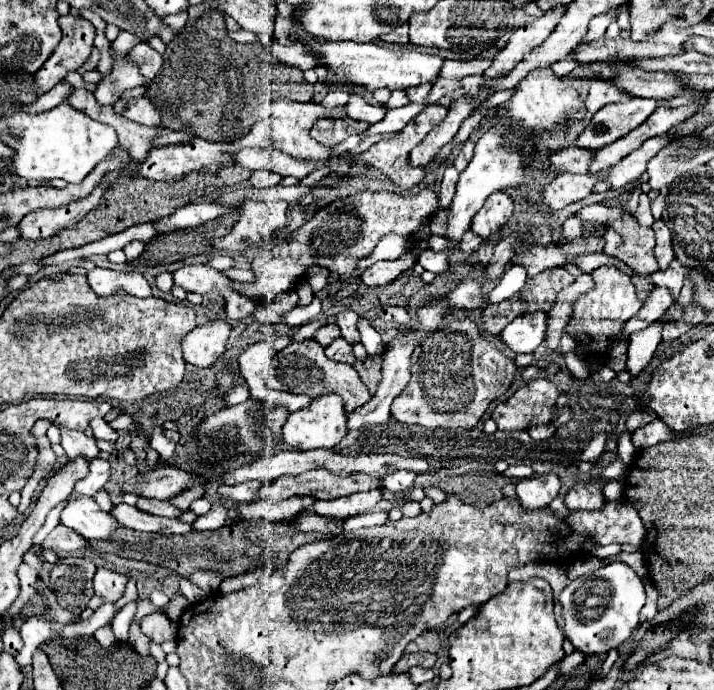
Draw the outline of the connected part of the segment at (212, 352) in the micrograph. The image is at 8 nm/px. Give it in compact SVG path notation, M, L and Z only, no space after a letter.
M215 318L201 326L195 326L185 334L183 358L197 368L211 366L225 352L231 330L231 324L223 318Z

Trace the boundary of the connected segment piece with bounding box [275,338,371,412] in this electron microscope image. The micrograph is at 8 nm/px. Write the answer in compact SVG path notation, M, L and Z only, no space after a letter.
M313 338L291 344L283 352L277 352L275 358L277 358L277 378L285 386L289 386L289 390L295 392L295 394L307 394L307 396L315 398L315 396L321 396L321 394L335 392L343 398L345 412L351 412L351 410L363 406L371 398L367 386L363 384L363 380L359 378L355 368L351 364L345 364L345 362L329 360L325 356L325 348L321 348L321 344L317 344Z

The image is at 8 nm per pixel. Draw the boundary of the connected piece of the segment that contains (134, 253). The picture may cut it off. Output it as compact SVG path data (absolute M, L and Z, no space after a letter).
M133 240L133 242L129 242L129 244L123 248L123 252L125 252L127 260L131 262L131 260L135 260L135 258L145 250L145 246L147 246L147 242L143 242L143 240Z

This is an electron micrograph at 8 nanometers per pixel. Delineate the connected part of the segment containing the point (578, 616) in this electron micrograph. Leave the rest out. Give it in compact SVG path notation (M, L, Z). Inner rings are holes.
M611 562L595 572L575 578L561 592L559 602L565 616L565 636L585 654L603 654L623 644L639 624L639 610L645 604L645 590L641 578L631 566Z

